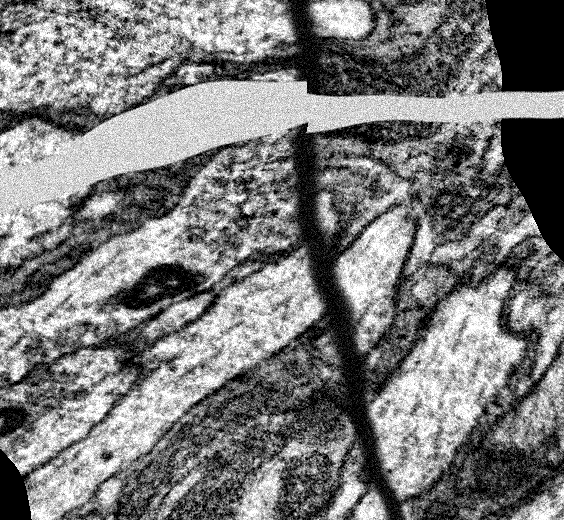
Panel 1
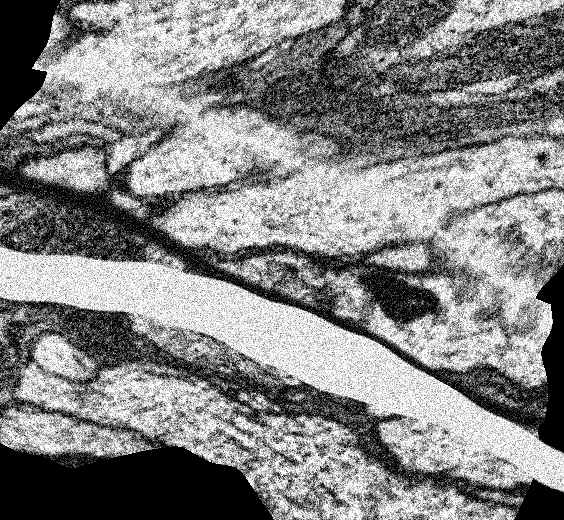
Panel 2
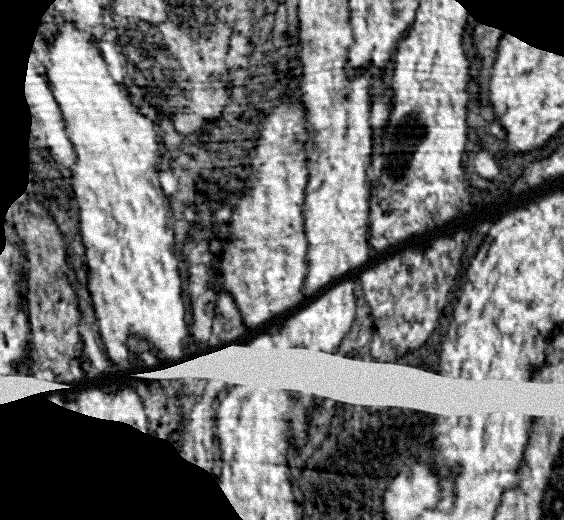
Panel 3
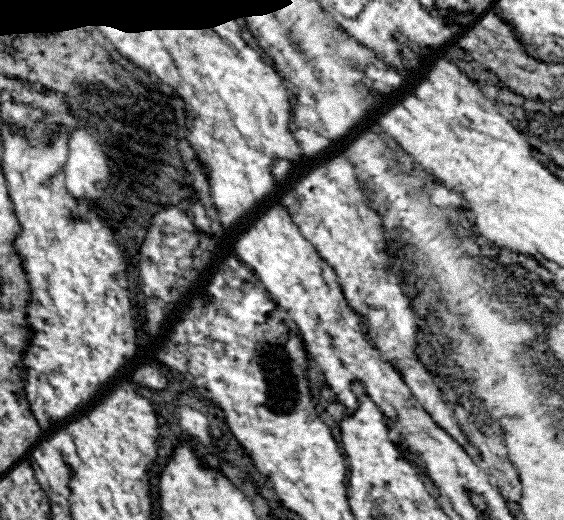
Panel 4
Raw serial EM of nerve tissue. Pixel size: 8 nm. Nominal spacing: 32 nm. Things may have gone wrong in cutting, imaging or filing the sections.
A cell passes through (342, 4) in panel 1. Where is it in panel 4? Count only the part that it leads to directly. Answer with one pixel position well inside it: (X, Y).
(87, 168)

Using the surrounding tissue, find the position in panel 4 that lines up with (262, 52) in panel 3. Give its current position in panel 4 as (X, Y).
(456, 384)

